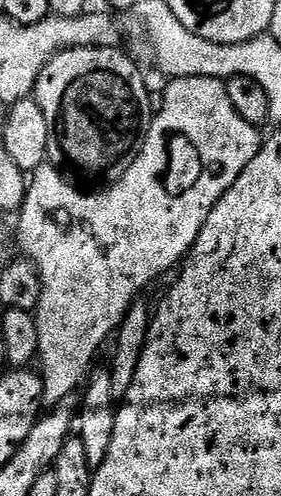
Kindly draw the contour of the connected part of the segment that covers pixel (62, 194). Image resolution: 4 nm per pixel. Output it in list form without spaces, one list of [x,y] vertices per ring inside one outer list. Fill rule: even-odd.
[[[176,78],[167,81],[165,84],[167,86],[166,91],[162,94],[162,106],[160,102],[160,109],[155,113],[153,122],[149,123],[142,150],[136,156],[134,163],[128,168],[128,172],[124,172],[121,178],[111,185],[114,186],[111,190],[106,190],[103,194],[81,194],[76,187],[69,186],[62,179],[61,172],[56,167],[50,166],[51,164],[43,164],[33,171],[26,187],[26,199],[20,213],[17,215],[17,218],[19,217],[18,222],[16,218],[16,237],[21,253],[23,255],[27,254],[34,261],[32,263],[33,269],[42,282],[42,295],[39,298],[36,309],[36,317],[38,319],[37,361],[39,363],[42,362],[42,370],[40,369],[42,396],[47,407],[53,408],[65,403],[67,401],[66,397],[78,385],[79,389],[87,381],[88,375],[95,365],[95,363],[93,364],[94,353],[106,341],[108,343],[111,341],[112,335],[117,331],[122,321],[125,320],[130,307],[141,295],[138,293],[149,282],[154,282],[161,274],[168,273],[174,265],[177,267],[189,255],[194,248],[194,241],[200,236],[200,232],[212,212],[212,208],[216,208],[216,204],[226,195],[228,188],[232,188],[232,184],[236,184],[236,180],[244,172],[244,168],[248,168],[248,164],[252,164],[252,160],[262,151],[264,138],[263,135],[258,135],[261,134],[259,127],[248,124],[248,120],[244,120],[244,116],[240,116],[240,112],[236,112],[236,108],[232,108],[232,99],[228,97],[228,88],[223,79]]]

